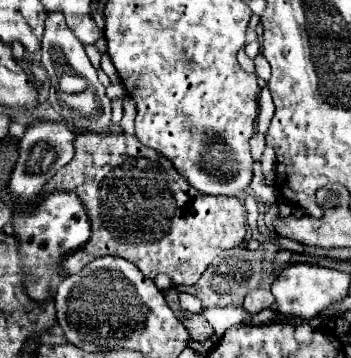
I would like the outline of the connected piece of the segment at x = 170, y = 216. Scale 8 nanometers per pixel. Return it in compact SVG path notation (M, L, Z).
M88 132L78 134L72 162L56 172L56 176L44 186L42 196L52 192L70 192L78 198L84 198L92 226L92 236L86 246L62 256L60 266L64 274L76 274L92 258L114 254L136 264L144 276L154 278L158 274L166 274L174 278L176 286L190 286L198 282L202 272L222 250L242 244L246 234L246 210L240 198L204 196L176 172L174 164L166 160L166 156L146 148L136 136L128 136L124 132L110 132L104 136Z

